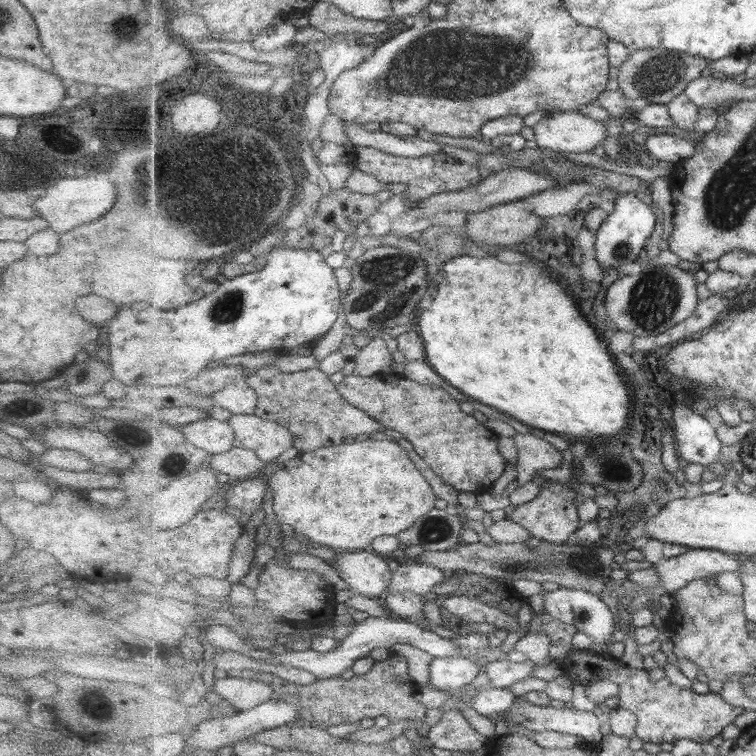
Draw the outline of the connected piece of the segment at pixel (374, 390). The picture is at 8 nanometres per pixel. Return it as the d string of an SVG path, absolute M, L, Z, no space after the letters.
M352 374L343 378L336 388L351 405L413 442L416 454L435 474L439 474L446 485L458 492L476 494L477 490L491 486L503 474L505 458L499 452L497 440L493 440L499 435L487 430L479 415L465 414L459 406L459 396L450 388L425 386L407 378L390 379L384 374L373 377Z

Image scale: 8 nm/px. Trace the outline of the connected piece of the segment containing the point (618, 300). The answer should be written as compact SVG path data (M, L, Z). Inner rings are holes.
M650 265L635 275L617 279L607 289L605 307L609 328L631 332L635 337L655 338L687 320L698 307L697 280L676 266Z

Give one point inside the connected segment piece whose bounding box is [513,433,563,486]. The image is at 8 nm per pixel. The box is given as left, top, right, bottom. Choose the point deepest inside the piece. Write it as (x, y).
(534, 454)

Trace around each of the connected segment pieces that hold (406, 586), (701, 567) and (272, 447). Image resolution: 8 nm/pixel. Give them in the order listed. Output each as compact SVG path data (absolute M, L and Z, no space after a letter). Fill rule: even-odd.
M405 563L394 570L386 593L391 595L414 592L423 598L429 598L432 596L433 588L446 582L449 576L447 572L430 564Z
M689 549L675 558L664 558L655 565L662 587L672 595L694 580L718 575L722 572L738 573L742 558L711 549Z
M232 415L228 423L236 432L236 446L254 450L269 465L276 465L277 458L294 446L288 428L260 416Z

